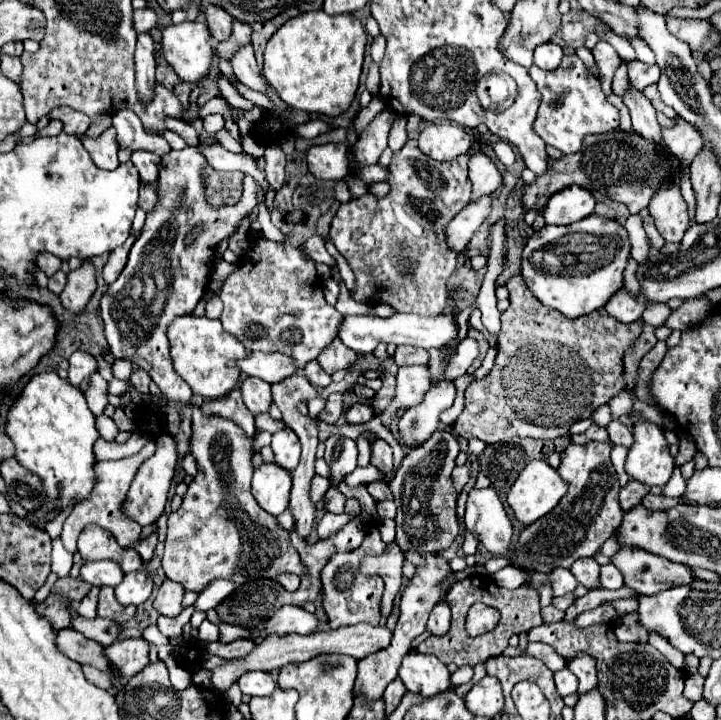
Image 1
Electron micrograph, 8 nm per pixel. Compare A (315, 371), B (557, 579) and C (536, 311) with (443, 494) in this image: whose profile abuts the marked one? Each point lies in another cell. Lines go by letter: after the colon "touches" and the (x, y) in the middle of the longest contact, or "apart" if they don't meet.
A: apart
B: apart
C: touches (454, 432)

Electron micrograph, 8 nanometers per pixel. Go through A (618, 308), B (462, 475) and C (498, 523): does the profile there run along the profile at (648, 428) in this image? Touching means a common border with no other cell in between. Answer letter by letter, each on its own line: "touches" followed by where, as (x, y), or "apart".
A: apart
B: apart
C: apart

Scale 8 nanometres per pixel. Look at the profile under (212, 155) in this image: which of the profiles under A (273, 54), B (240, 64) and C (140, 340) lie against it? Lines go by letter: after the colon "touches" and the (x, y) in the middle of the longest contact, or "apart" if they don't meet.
A: apart
B: apart
C: touches (204, 155)

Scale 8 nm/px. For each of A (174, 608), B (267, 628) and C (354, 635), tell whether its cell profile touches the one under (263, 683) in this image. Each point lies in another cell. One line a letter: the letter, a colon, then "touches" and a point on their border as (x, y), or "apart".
A: apart
B: apart
C: touches (252, 670)

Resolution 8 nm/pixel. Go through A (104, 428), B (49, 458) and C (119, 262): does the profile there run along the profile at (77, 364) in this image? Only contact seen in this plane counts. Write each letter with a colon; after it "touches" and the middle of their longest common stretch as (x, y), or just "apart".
A: apart
B: touches (72, 384)
C: apart

